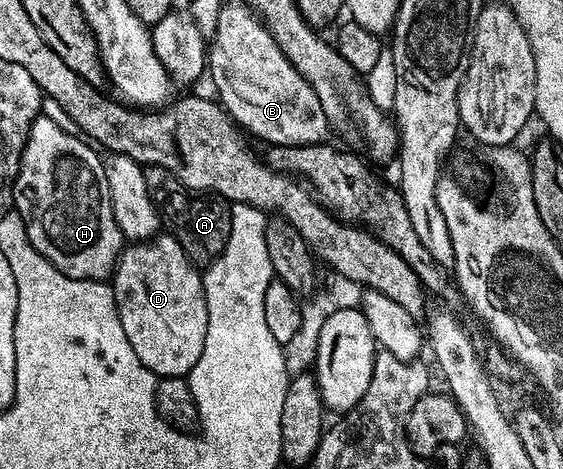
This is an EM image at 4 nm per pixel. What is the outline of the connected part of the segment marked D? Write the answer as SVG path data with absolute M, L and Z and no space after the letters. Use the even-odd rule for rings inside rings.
M159 234L149 240L130 242L122 249L118 257L118 265L114 268L112 287L116 298L116 310L120 314L120 324L124 326L124 334L128 334L128 342L132 342L132 350L136 350L136 358L148 366L155 376L189 377L192 366L200 362L200 354L206 349L208 334L208 306L206 291L202 285L202 272L195 261L180 246L175 236Z

